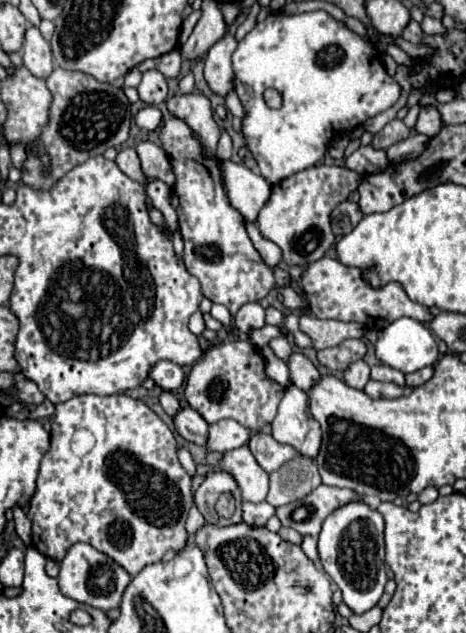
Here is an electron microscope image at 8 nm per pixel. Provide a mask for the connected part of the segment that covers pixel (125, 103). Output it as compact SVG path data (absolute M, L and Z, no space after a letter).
M53 68L47 76L47 88L53 94L53 104L49 114L51 120L41 134L41 144L51 156L51 170L43 174L43 164L35 154L29 154L23 166L23 182L35 190L53 188L53 184L57 184L57 180L77 164L103 154L107 148L121 146L129 138L131 126L131 104L115 84L97 82L93 76L85 76L83 72Z

